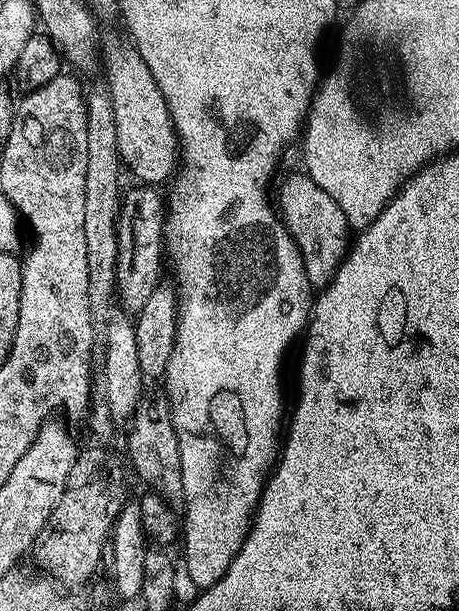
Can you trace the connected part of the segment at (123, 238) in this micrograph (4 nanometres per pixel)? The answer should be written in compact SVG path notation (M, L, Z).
M136 186L123 193L116 217L116 273L115 295L128 310L138 310L146 302L154 286L160 280L160 256L162 260L162 212L156 209L157 189L152 186Z

